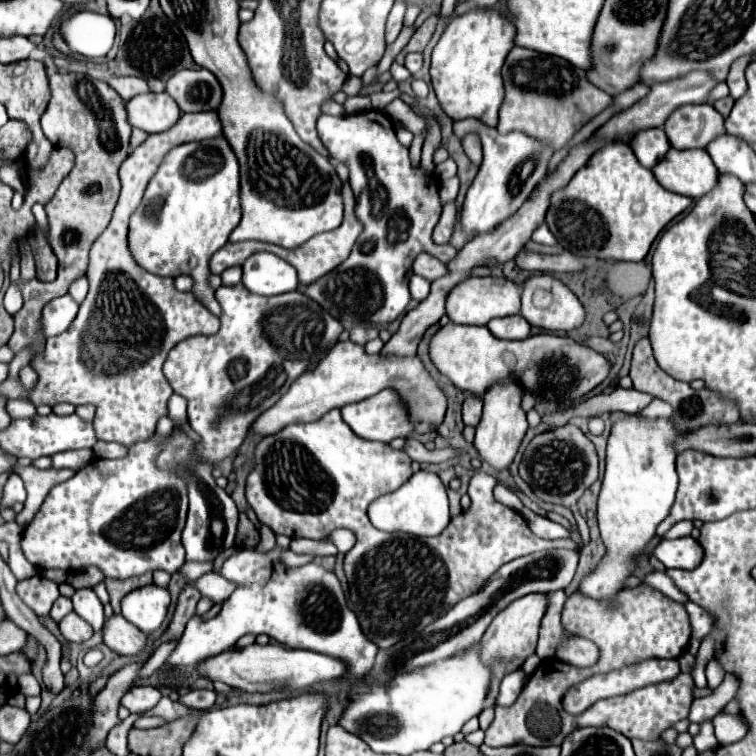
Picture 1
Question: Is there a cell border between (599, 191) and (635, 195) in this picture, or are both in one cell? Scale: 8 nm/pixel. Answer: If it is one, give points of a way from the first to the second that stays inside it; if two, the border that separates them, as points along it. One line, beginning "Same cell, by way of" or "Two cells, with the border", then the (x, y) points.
Same cell, by way of (616, 176)

